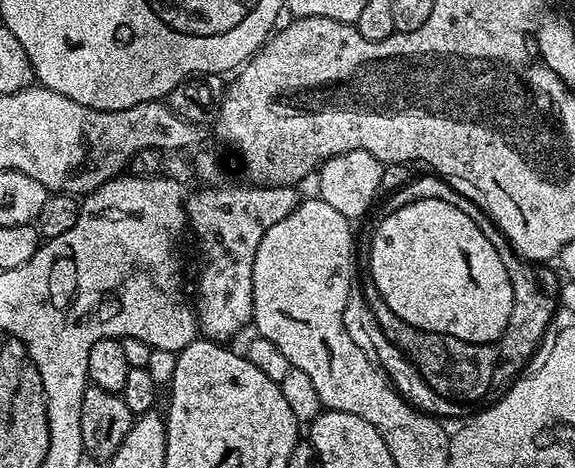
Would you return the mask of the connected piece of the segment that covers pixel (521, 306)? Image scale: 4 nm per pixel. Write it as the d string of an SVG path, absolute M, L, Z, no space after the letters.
M439 175L428 176L432 177L416 177L413 181L406 182L401 189L394 190L385 199L384 207L382 207L383 212L393 213L410 203L421 201L422 199L442 199L442 203L450 203L462 210L466 215L470 215L470 219L474 219L474 223L482 231L482 235L486 235L486 239L490 239L490 243L494 243L494 251L498 251L498 259L502 259L502 267L506 267L508 272L510 287L512 288L512 306L510 307L510 319L506 323L504 333L498 338L500 361L496 364L492 384L496 387L507 387L525 372L526 366L524 364L535 355L536 348L539 347L540 340L543 339L544 332L547 331L548 324L552 321L552 312L558 309L557 302L554 300L553 294L551 297L540 286L540 277L532 270L535 268L513 249L503 231L471 199L452 188L445 178Z

